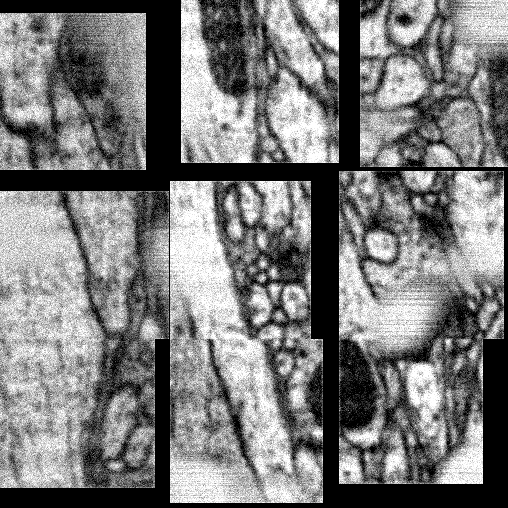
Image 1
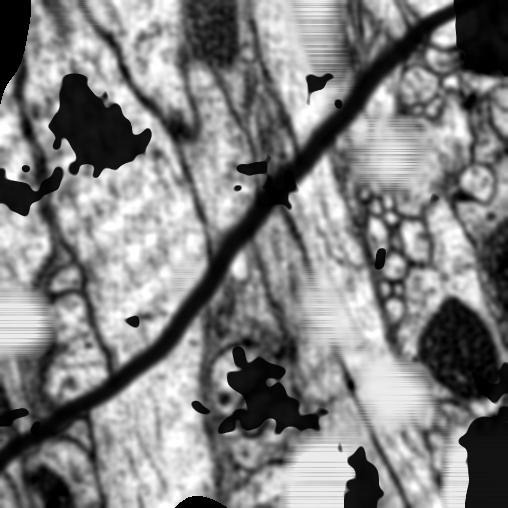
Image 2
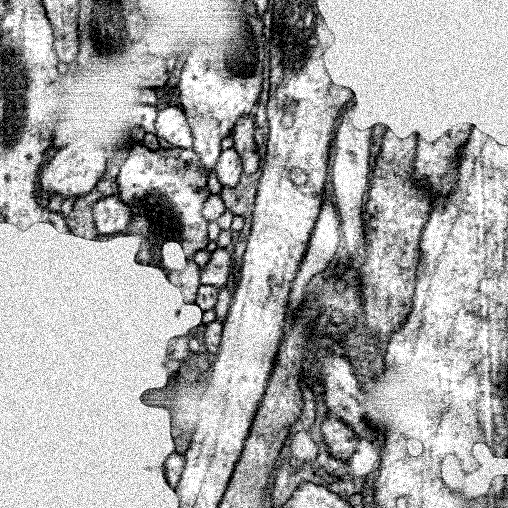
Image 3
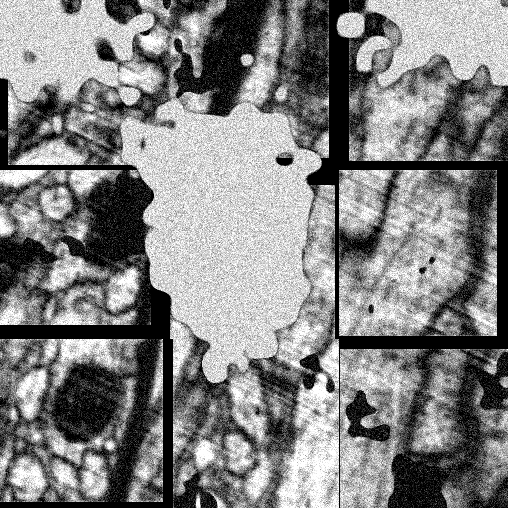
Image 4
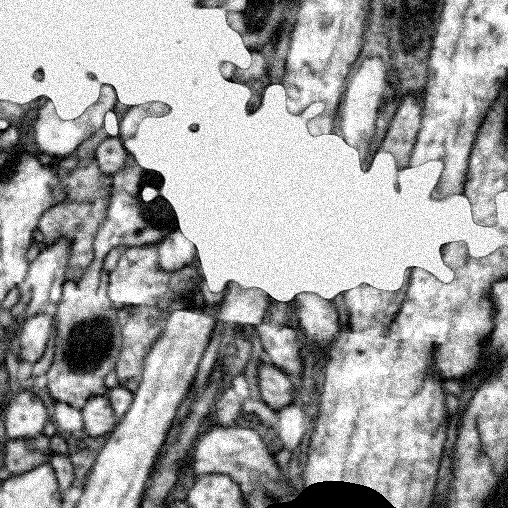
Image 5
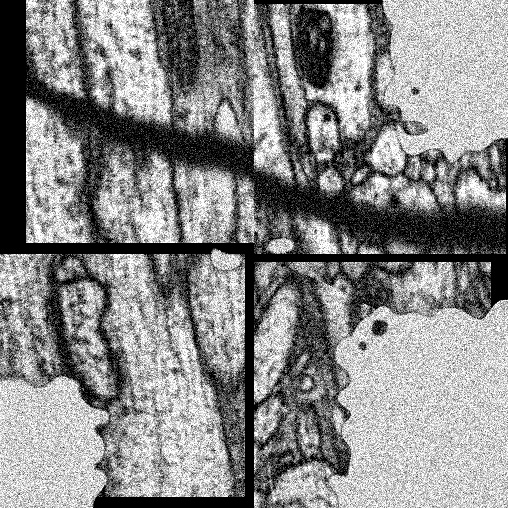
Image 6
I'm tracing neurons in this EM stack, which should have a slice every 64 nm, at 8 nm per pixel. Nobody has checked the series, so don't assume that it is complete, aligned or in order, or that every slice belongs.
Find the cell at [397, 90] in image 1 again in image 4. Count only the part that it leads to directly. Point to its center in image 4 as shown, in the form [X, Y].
[135, 72]

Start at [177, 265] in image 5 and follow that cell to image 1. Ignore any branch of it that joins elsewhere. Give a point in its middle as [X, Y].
[295, 304]

